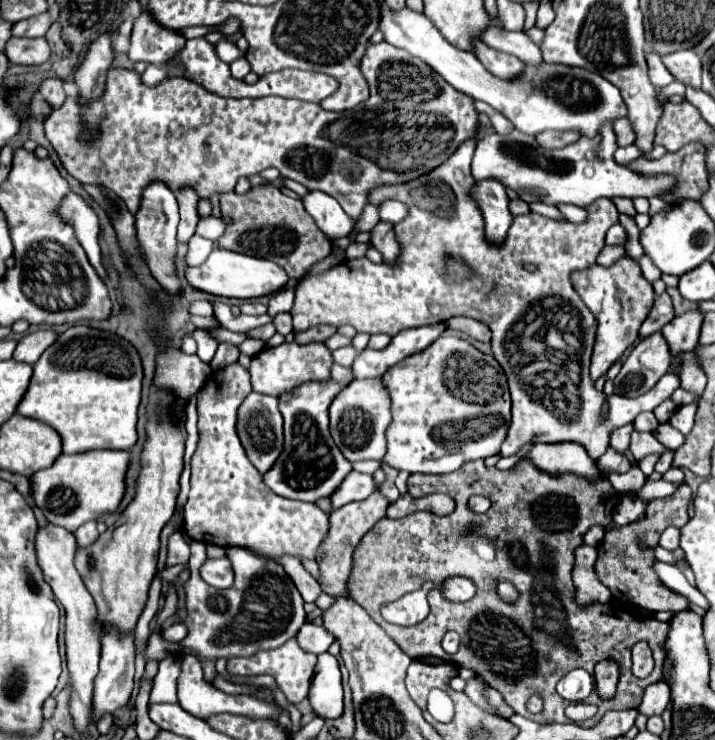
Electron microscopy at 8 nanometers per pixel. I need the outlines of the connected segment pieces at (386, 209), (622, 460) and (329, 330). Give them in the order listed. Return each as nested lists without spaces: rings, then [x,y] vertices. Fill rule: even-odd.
[[[384,202],[380,206],[380,220],[382,222],[400,222],[404,218],[404,214],[408,212],[408,208],[402,202]]]
[[[608,448],[606,454],[598,458],[598,466],[600,466],[604,472],[608,472],[608,474],[610,474],[610,472],[622,474],[622,472],[628,472],[628,470],[630,470],[632,462],[630,462],[624,454],[618,454],[618,452],[614,452],[612,448]]]
[[[312,326],[304,332],[294,332],[294,340],[298,344],[310,344],[310,342],[324,342],[336,332],[334,326]]]

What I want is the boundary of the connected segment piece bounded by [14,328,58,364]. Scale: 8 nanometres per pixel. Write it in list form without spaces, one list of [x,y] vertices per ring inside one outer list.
[[[34,330],[34,332],[28,332],[16,346],[14,350],[14,360],[20,360],[20,362],[26,362],[26,364],[34,364],[42,352],[54,344],[54,340],[58,338],[58,334],[54,330]]]

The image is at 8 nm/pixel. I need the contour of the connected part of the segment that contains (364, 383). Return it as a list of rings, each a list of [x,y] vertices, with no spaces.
[[[380,378],[350,382],[330,406],[330,432],[340,452],[350,460],[382,460],[386,454],[386,428],[392,422],[390,394]]]

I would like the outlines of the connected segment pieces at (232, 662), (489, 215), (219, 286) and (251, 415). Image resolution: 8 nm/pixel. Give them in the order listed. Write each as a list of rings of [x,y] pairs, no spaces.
[[[290,638],[284,646],[274,648],[274,650],[260,650],[248,658],[228,658],[228,674],[230,676],[258,676],[258,674],[270,674],[276,678],[278,688],[284,692],[284,696],[288,698],[290,704],[298,704],[308,696],[308,688],[312,682],[312,674],[314,674],[314,666],[316,666],[318,658],[314,654],[304,652],[296,638]]]
[[[478,182],[476,186],[476,202],[482,210],[484,224],[486,224],[486,238],[492,244],[504,242],[508,228],[512,226],[514,216],[508,210],[508,196],[500,182]]]
[[[214,246],[214,250],[210,252],[210,256],[208,256],[208,260],[204,264],[188,268],[186,270],[186,278],[198,290],[210,292],[214,296],[240,298],[240,300],[244,300],[244,298],[260,298],[260,296],[274,294],[280,288],[284,288],[286,282],[288,282],[286,270],[280,268],[278,264],[274,264],[270,260],[264,260],[264,258],[254,258],[254,256],[222,250],[218,246]]]
[[[252,392],[244,404],[238,410],[238,436],[242,440],[242,446],[250,458],[250,462],[256,466],[258,472],[268,472],[272,464],[278,460],[284,444],[282,436],[282,416],[278,412],[278,398]]]

